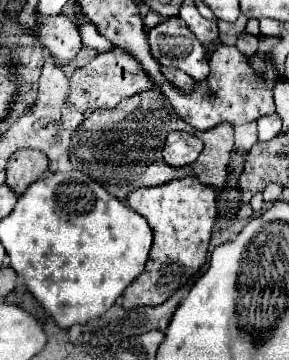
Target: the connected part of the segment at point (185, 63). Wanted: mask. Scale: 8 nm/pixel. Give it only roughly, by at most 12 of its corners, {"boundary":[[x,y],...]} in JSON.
{"boundary":[[180,17],[148,31],[160,65],[196,81],[208,75],[204,47]]}

